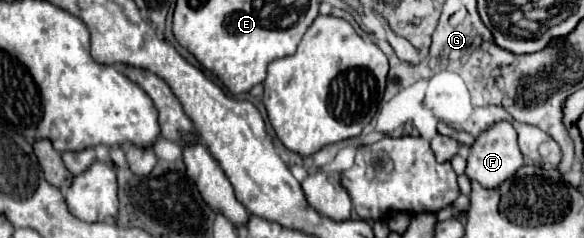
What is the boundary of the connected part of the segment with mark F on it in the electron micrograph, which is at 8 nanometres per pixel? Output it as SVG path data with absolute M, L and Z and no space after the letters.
M502 121L496 123L494 127L490 127L488 131L484 131L474 145L470 147L470 155L468 155L468 167L466 167L466 175L474 181L478 181L482 187L486 189L494 189L500 183L504 183L506 179L510 179L520 167L524 165L522 153L518 149L518 141L516 141L516 131L510 123Z

